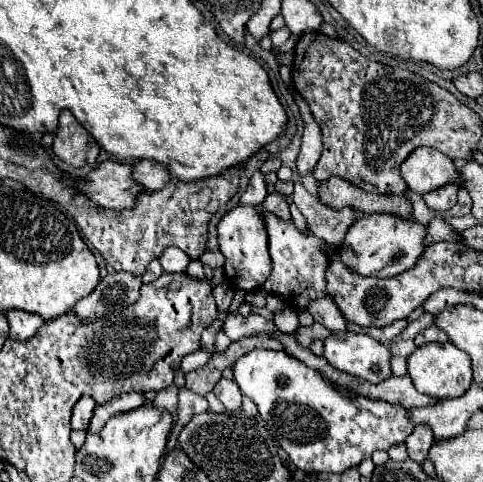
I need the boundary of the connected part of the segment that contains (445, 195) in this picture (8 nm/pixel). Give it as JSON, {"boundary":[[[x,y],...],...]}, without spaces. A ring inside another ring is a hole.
{"boundary":[[[444,185],[444,189],[422,193],[422,197],[424,197],[428,209],[444,213],[456,205],[456,193],[458,193],[458,189],[454,189],[454,185]]]}

